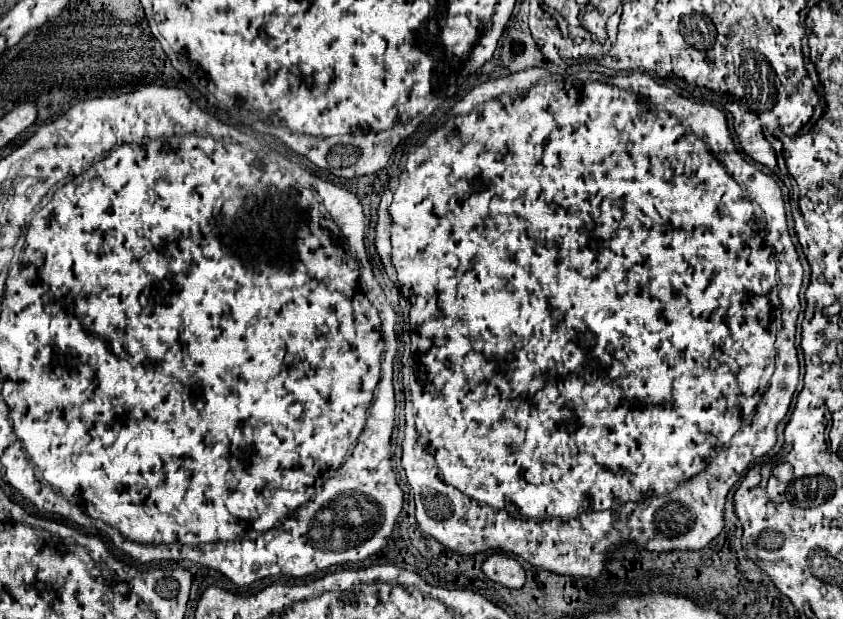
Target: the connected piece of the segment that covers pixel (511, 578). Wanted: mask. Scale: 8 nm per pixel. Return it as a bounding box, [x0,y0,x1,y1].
[482,554,526,588]

